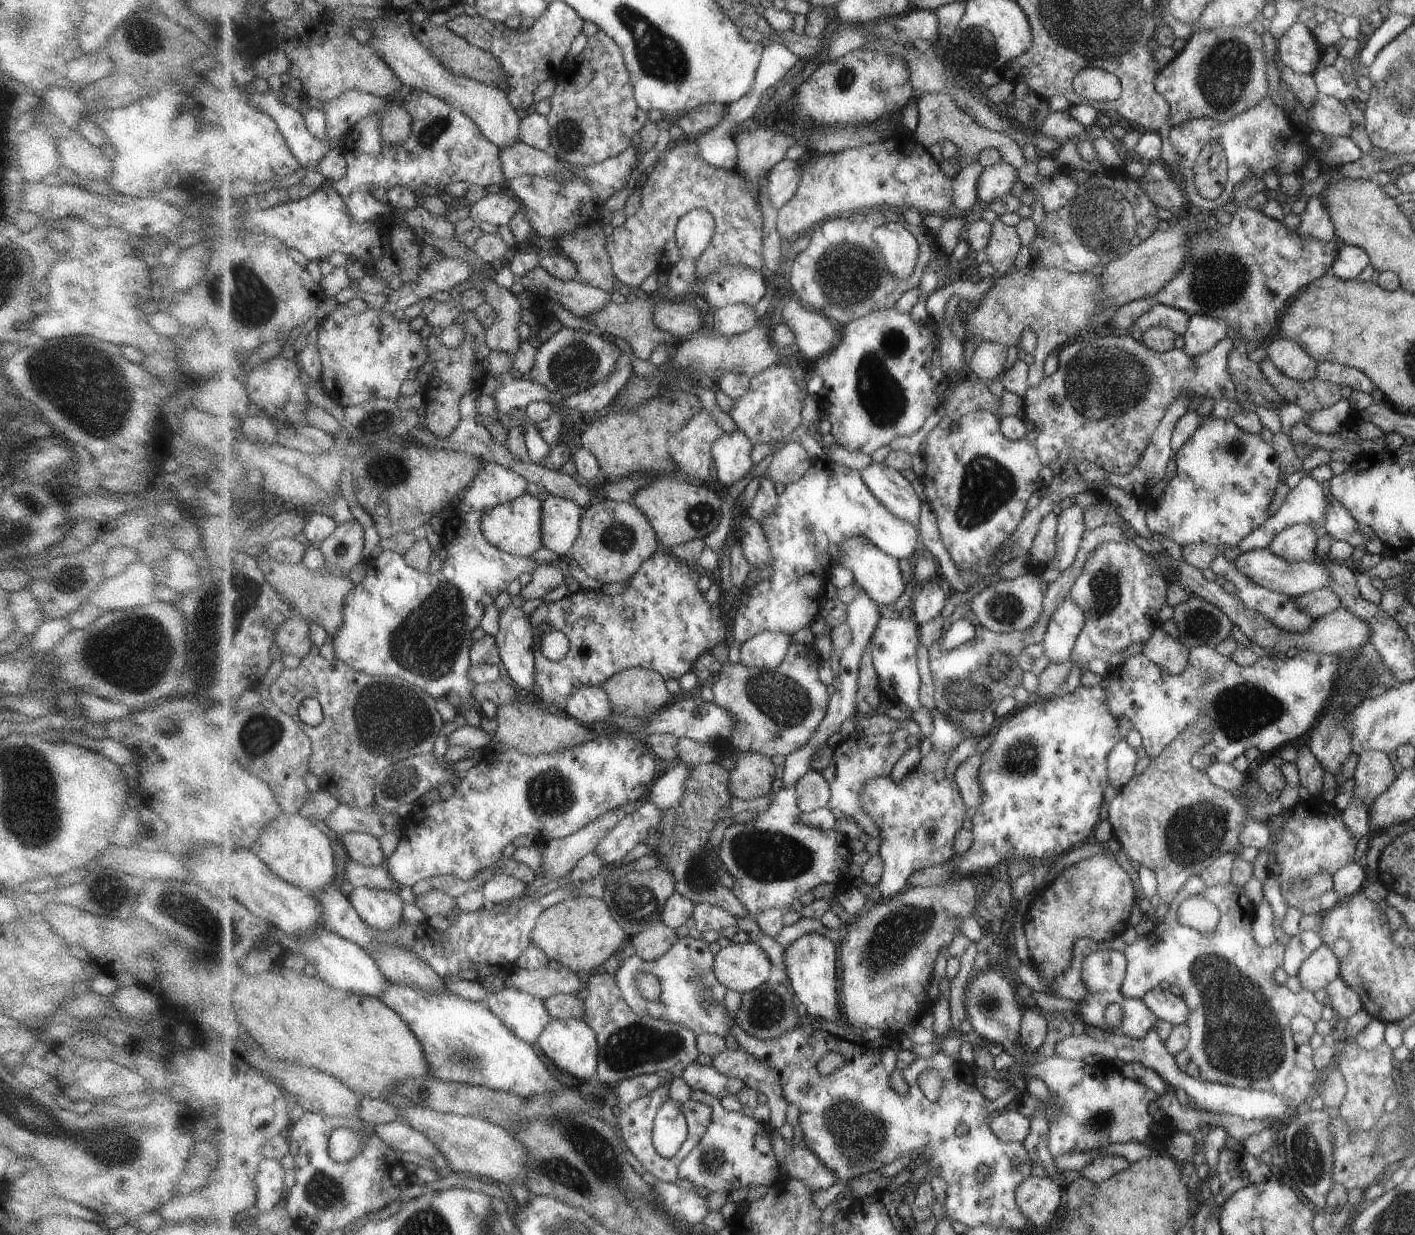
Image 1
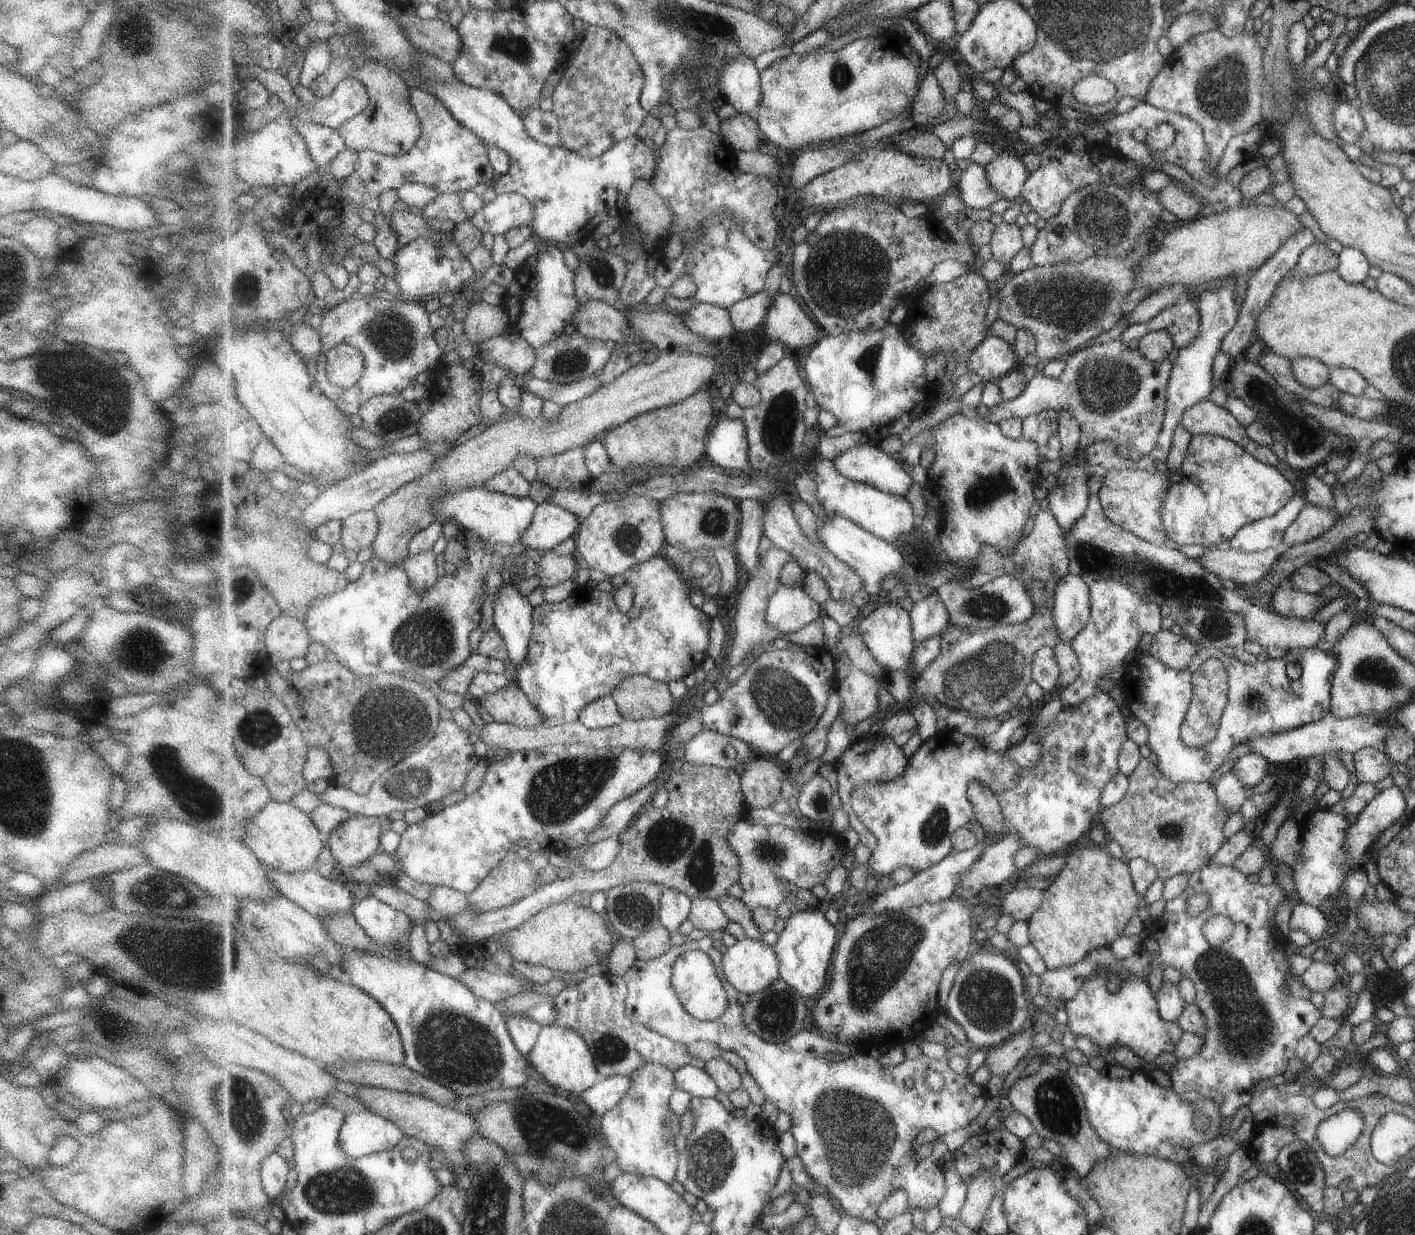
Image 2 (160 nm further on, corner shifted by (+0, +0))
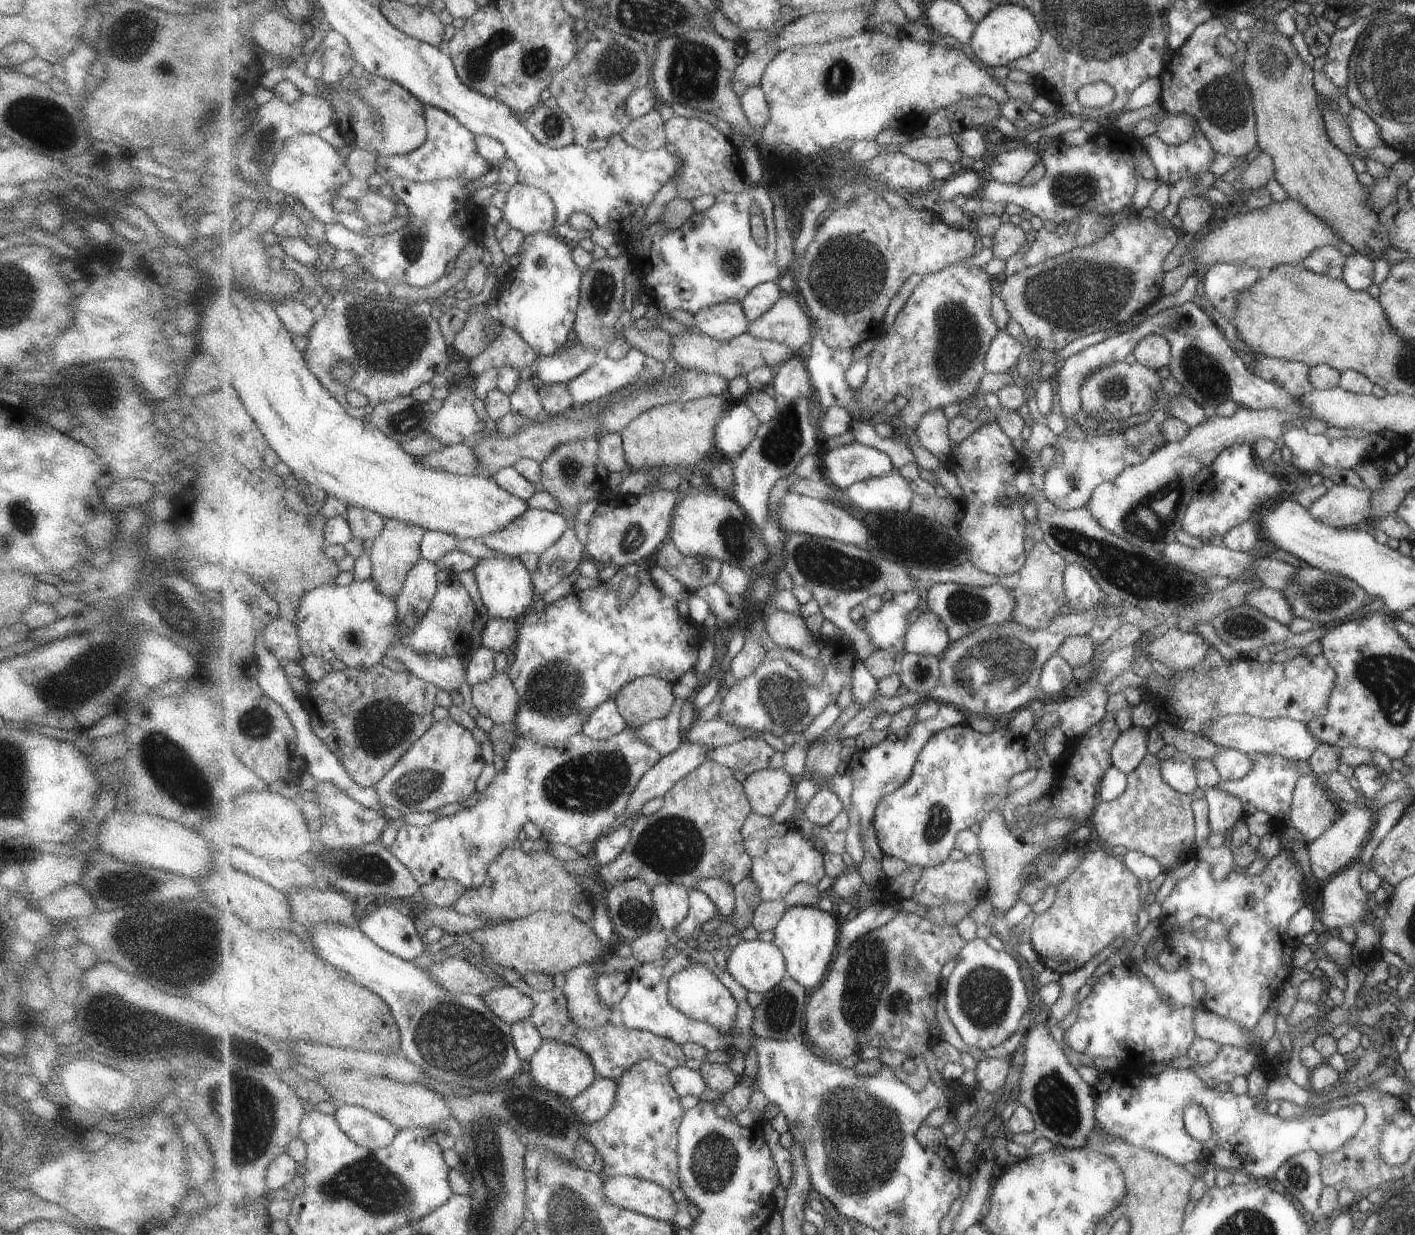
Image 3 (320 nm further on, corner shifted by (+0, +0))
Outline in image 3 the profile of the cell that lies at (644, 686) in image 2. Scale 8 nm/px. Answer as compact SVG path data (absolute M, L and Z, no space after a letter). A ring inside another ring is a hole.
M653 676L640 677L627 684L615 700L628 727L639 728L671 713L676 700L674 684Z

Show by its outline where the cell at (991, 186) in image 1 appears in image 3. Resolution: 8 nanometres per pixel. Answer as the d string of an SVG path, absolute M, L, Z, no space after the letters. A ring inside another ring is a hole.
M1017 147L997 154L986 166L986 176L999 183L1017 185L1039 162L1041 151Z

